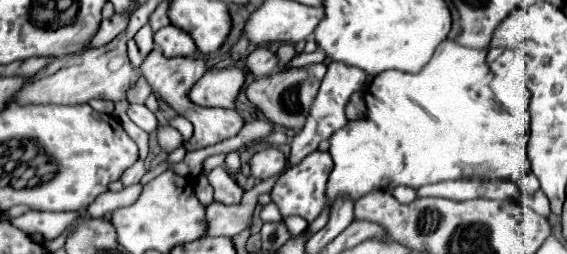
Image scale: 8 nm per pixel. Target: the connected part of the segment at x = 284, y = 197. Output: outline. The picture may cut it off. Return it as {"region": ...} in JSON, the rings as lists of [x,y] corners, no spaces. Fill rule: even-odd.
{"region":[[[314,151],[312,155],[306,155],[296,167],[286,169],[286,171],[278,177],[278,181],[276,181],[276,185],[274,185],[272,193],[270,193],[272,201],[274,201],[274,203],[278,205],[278,209],[280,209],[282,217],[300,215],[300,217],[304,217],[308,223],[312,223],[312,221],[320,215],[320,209],[326,207],[326,181],[328,181],[328,175],[330,175],[332,167],[334,167],[334,161],[332,161],[332,157],[328,155],[328,151],[324,151],[324,153]]]}

